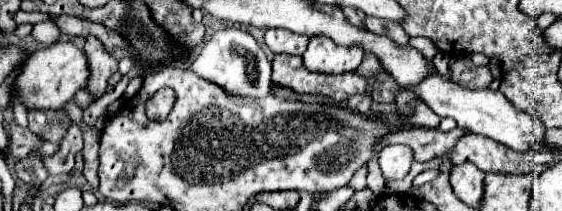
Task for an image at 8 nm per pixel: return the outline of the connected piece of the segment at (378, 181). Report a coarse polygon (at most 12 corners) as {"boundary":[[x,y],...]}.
{"boundary":[[376,159],[367,164],[367,186],[379,195],[385,186]]}

